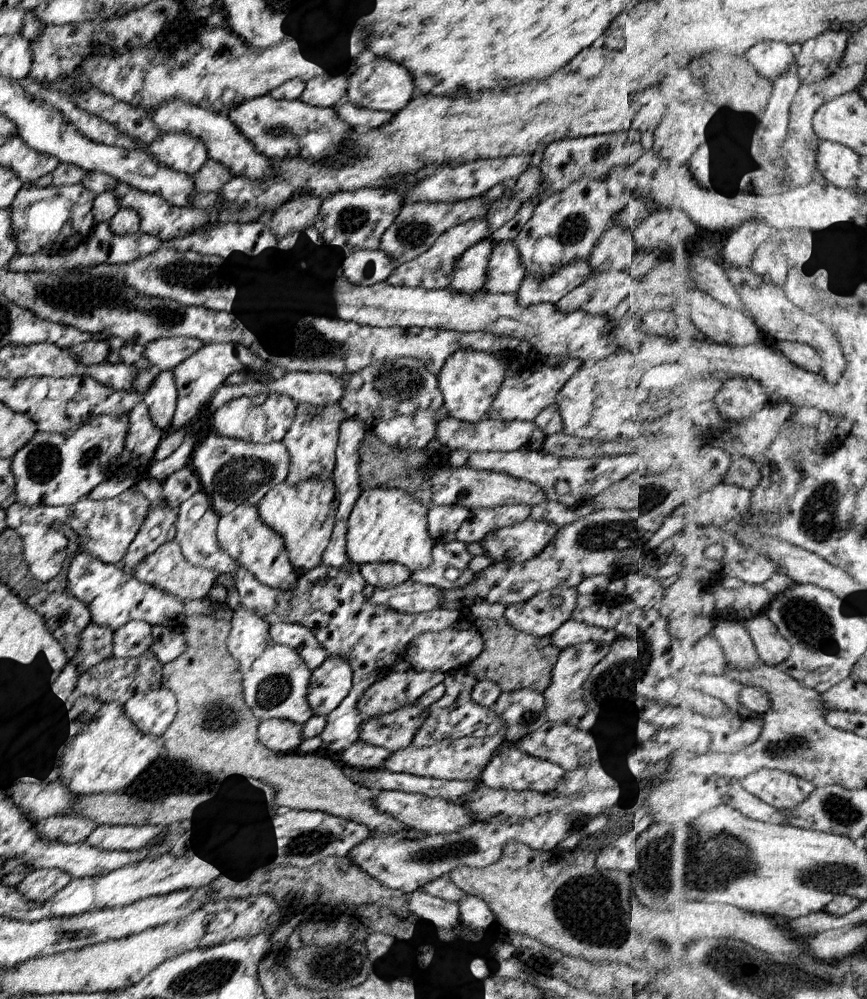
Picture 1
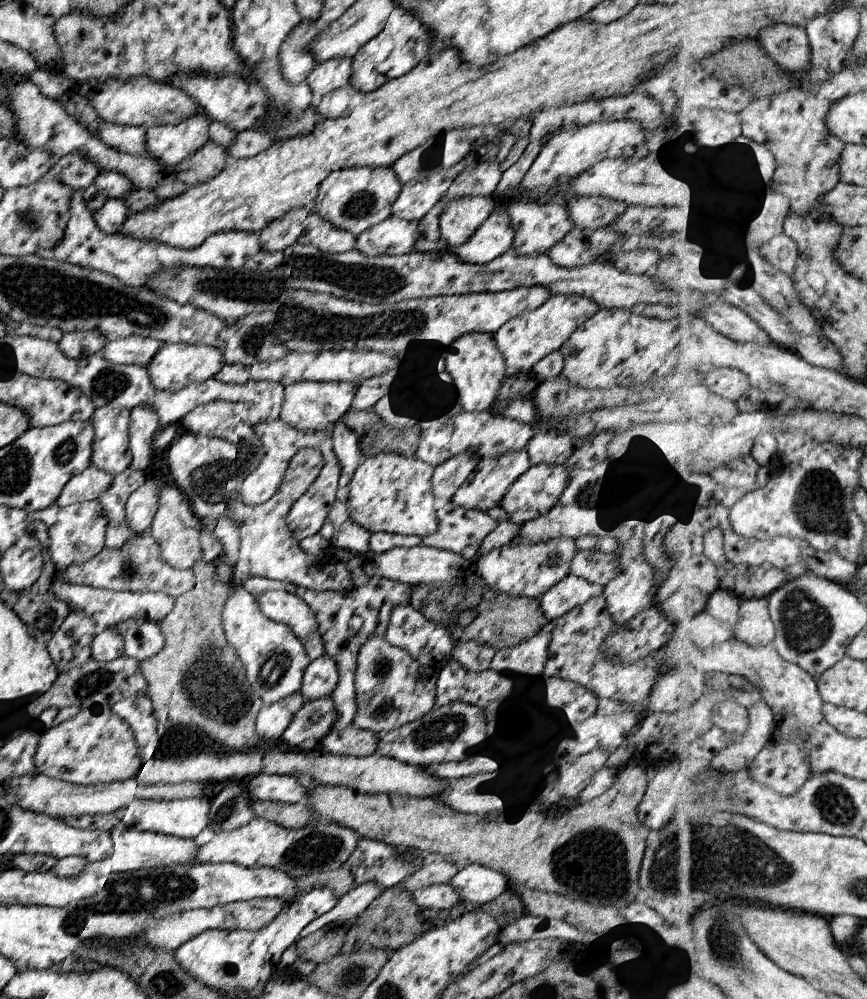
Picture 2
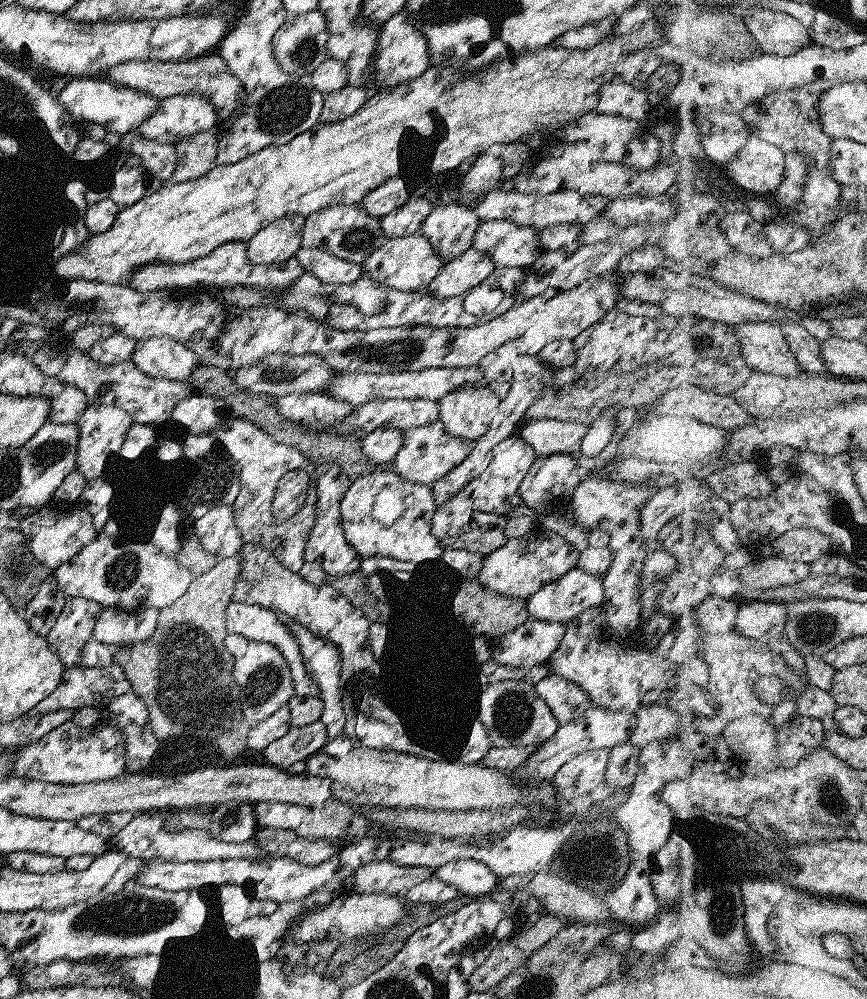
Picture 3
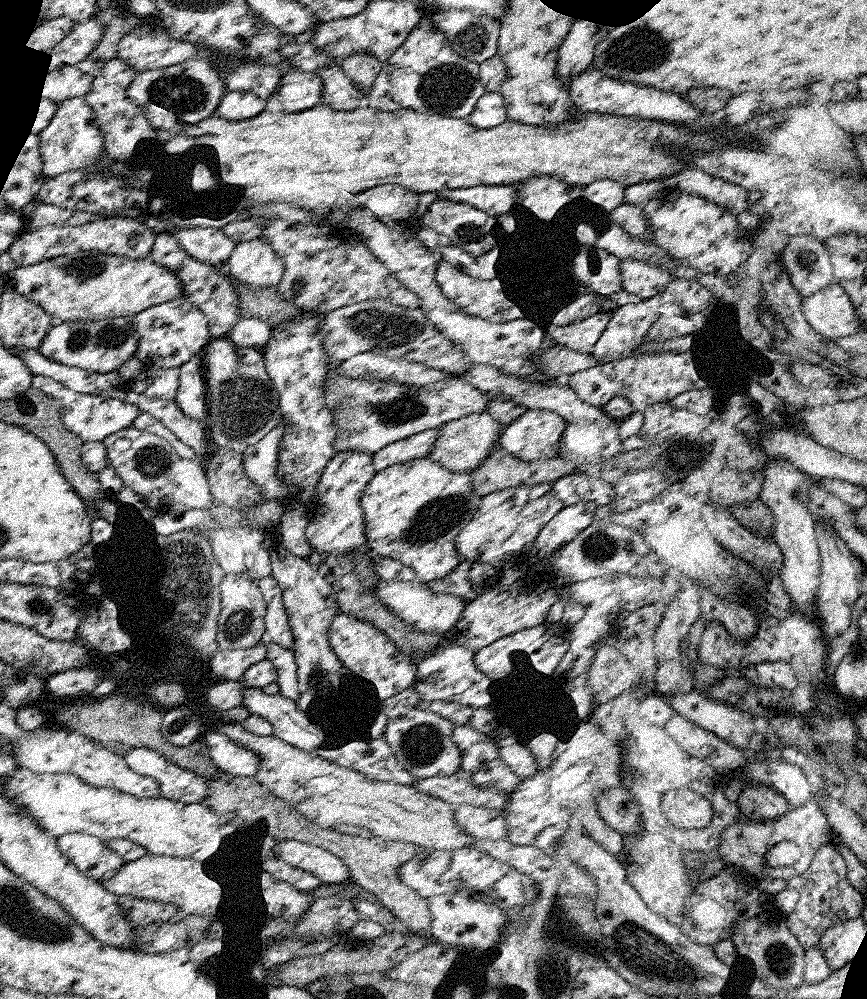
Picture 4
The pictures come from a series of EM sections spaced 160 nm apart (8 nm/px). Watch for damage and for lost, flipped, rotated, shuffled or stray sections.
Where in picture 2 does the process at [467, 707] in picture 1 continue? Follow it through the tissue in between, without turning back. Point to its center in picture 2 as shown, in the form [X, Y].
[453, 684]

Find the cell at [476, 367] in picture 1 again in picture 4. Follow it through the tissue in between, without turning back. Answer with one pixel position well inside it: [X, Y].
[535, 435]

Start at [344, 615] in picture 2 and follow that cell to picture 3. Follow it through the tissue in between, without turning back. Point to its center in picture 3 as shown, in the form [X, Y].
[322, 658]

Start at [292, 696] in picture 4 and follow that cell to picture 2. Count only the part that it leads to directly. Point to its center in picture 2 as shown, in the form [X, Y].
[279, 607]

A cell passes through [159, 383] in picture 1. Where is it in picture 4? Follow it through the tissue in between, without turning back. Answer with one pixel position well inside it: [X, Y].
[190, 393]

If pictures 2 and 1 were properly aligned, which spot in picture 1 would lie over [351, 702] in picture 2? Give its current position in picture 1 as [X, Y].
[348, 718]

